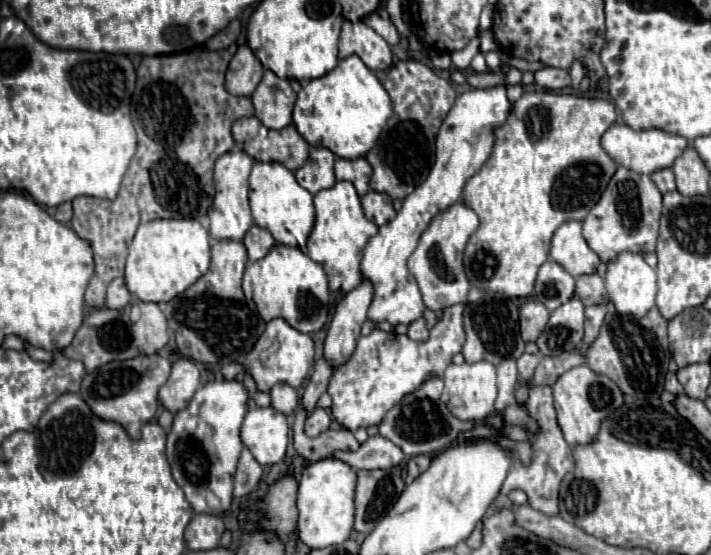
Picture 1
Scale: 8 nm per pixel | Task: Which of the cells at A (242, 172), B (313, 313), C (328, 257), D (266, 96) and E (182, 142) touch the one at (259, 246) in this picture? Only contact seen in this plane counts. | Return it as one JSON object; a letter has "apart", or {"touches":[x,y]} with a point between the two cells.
{"A":{"touches":[246,232]},"B":{"touches":[264,256]},"C":"apart","D":"apart","E":"apart"}

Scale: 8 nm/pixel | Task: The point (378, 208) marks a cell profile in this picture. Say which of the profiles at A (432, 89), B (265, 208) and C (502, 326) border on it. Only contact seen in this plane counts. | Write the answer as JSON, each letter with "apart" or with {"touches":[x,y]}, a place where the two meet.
{"A":{"touches":[382,192]},"B":"apart","C":"apart"}

